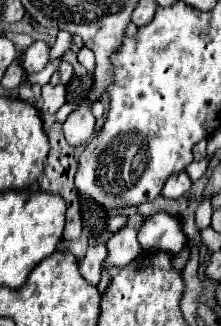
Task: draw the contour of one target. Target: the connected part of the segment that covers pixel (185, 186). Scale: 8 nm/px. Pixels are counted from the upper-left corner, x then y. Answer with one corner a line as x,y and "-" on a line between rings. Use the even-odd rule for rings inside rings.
177,172
177,174
169,176
169,180
165,182
161,194
165,198
179,198
185,192
189,192
189,188
191,188
191,178
187,176
187,172

